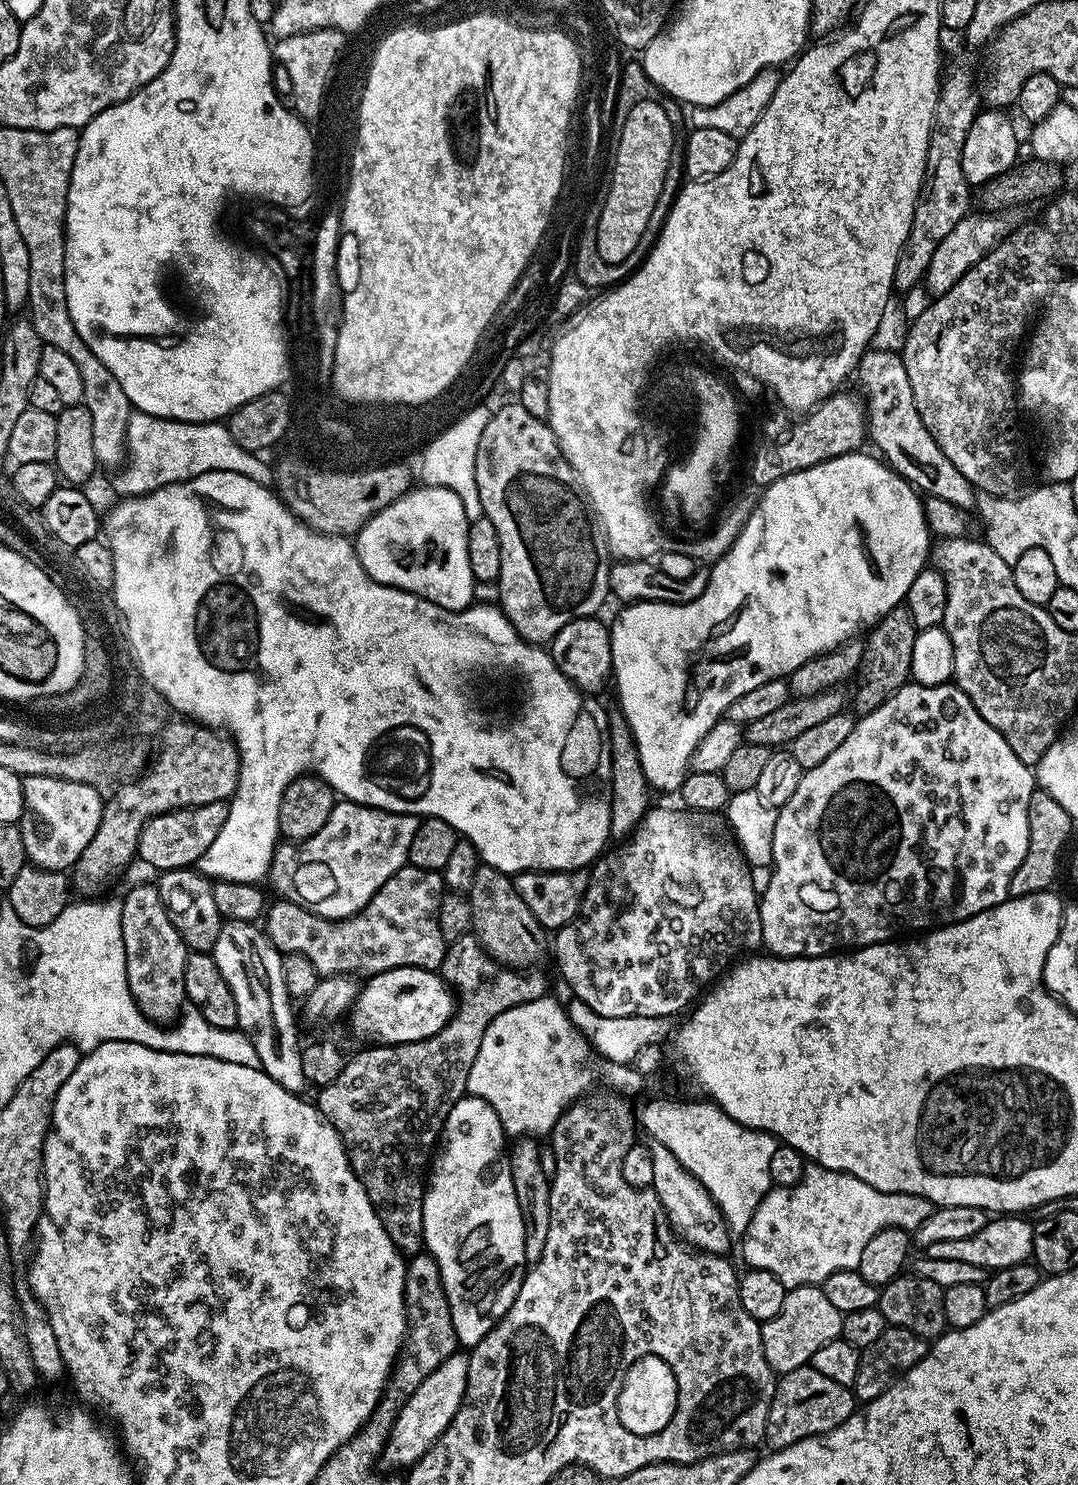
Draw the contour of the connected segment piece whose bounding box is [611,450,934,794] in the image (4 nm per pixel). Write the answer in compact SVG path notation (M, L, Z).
M861 450L859 452L851 452L850 454L842 454L838 458L830 458L826 462L810 466L806 470L798 470L794 474L786 474L782 478L778 478L773 482L770 487L763 489L763 491L759 493L760 501L757 502L756 506L754 504L751 507L751 510L748 513L748 521L744 523L742 530L736 535L736 541L730 546L730 550L726 550L726 554L711 565L710 571L708 572L708 581L706 582L706 590L702 590L702 594L698 594L698 598L694 598L685 604L663 604L662 602L646 602L645 600L639 600L636 604L630 604L619 609L621 612L620 617L616 620L616 628L614 624L614 627L611 629L612 676L614 677L614 684L616 680L616 692L620 695L621 709L619 708L619 711L622 713L625 722L630 726L630 730L634 734L636 745L638 746L638 754L640 755L640 761L642 762L642 770L646 774L649 785L651 785L655 791L657 788L660 792L672 792L672 794L679 793L684 778L690 771L690 761L694 754L694 750L700 745L702 738L706 738L706 734L710 734L712 727L720 720L725 719L728 707L734 702L738 702L738 698L742 698L742 694L746 694L749 690L755 690L756 687L762 686L762 682L782 680L791 677L792 672L798 670L798 666L802 666L802 662L810 662L810 658L821 656L827 652L832 652L836 648L841 648L841 646L848 640L857 639L861 634L867 633L869 630L873 629L884 616L888 615L896 607L905 603L908 591L910 590L910 585L914 582L914 578L918 578L918 574L929 563L930 553L934 547L934 536L929 529L926 518L924 517L924 501L921 493L913 488L904 477L899 476L894 469L889 468L883 459L877 458L875 455L872 455L873 457L867 456L866 453L867 451Z

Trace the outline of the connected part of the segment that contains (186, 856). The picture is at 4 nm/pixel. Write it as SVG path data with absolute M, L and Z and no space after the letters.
M210 802L206 806L183 808L150 818L138 838L136 855L141 861L144 859L150 867L160 872L199 865L202 854L206 854L214 838L218 838L218 830L222 830L227 813L227 803Z

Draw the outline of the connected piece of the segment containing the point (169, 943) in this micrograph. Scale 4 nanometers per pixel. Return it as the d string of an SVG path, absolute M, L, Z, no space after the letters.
M155 883L136 884L128 893L123 893L122 942L126 946L126 982L130 986L130 994L138 1010L147 1020L161 1026L171 1025L186 1008L184 975L186 958L190 950L184 945L178 930L174 930L174 922L170 922L170 914L166 914L166 906L162 902L159 887Z

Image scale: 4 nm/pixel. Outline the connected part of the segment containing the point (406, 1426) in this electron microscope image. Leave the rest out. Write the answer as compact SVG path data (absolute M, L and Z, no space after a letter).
M457 1350L447 1356L423 1382L399 1405L392 1431L388 1433L382 1460L388 1464L411 1466L426 1455L438 1437L458 1414L468 1385L468 1356Z

